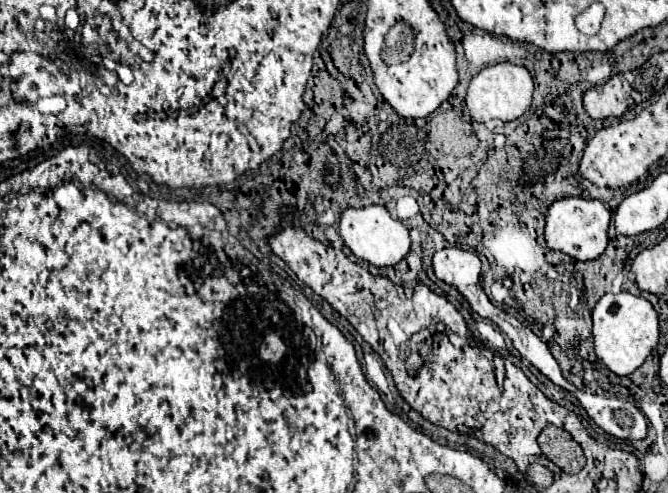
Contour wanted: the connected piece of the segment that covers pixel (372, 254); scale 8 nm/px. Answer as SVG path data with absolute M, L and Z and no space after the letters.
M373 204L367 208L347 208L341 214L339 222L339 234L345 242L345 246L363 262L369 262L375 268L387 268L401 262L409 250L411 250L411 238L409 230L403 222L391 218L385 206Z

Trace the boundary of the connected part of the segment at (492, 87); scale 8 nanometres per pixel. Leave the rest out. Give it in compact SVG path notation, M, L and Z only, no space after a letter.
M501 62L483 68L477 76L473 76L469 88L467 88L467 110L473 120L477 122L487 122L487 120L515 120L525 114L525 110L531 106L531 96L533 96L533 80L527 68L515 66L511 62Z

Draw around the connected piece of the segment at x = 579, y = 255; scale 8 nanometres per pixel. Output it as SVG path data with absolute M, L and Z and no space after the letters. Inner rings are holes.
M561 198L553 202L547 210L547 226L545 240L551 250L559 250L575 260L587 262L599 258L607 248L607 228L611 212L599 200L583 200L583 198Z

